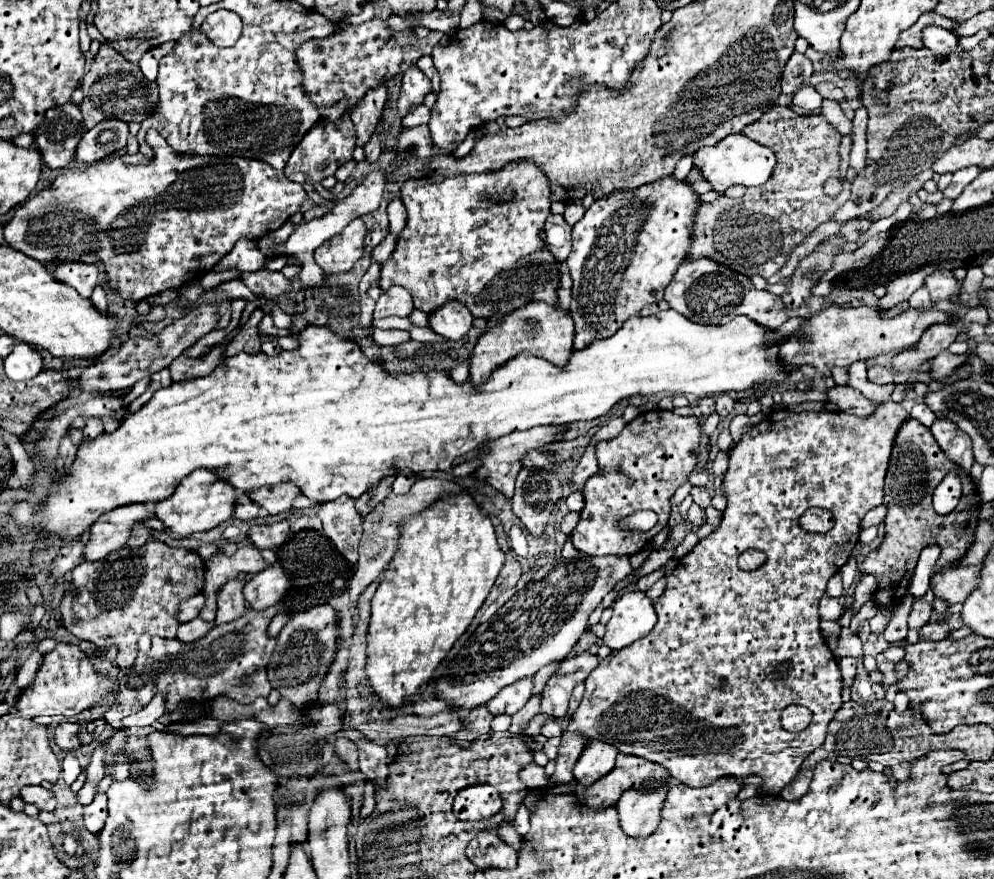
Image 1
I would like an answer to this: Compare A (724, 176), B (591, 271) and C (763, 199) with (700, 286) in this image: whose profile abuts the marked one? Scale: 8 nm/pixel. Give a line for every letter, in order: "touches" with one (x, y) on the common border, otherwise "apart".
A: apart
B: touches (672, 277)
C: touches (721, 263)

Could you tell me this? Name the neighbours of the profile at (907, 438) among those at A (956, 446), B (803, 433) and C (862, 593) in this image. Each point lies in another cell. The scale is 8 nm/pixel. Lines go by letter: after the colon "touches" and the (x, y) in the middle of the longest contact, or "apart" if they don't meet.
A: touches (941, 448)
B: touches (889, 458)
C: touches (874, 576)

